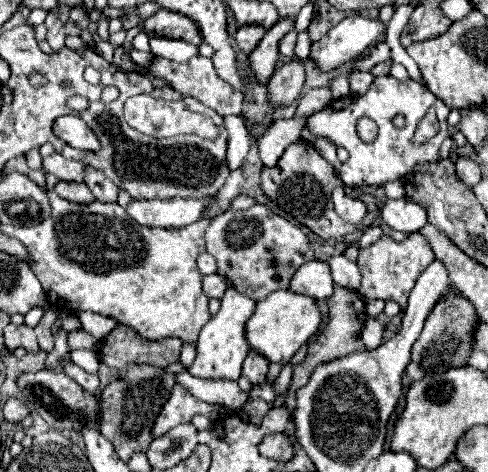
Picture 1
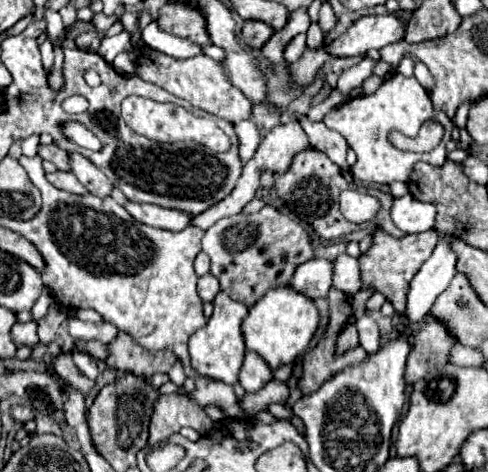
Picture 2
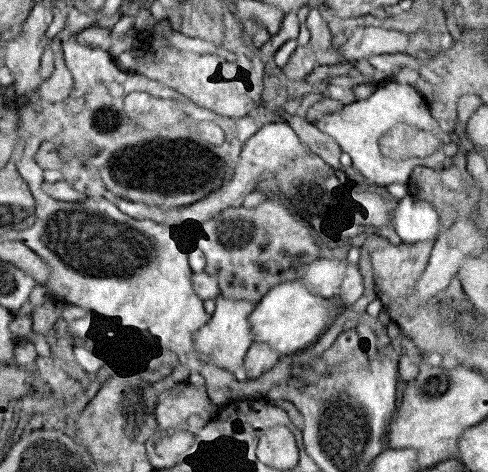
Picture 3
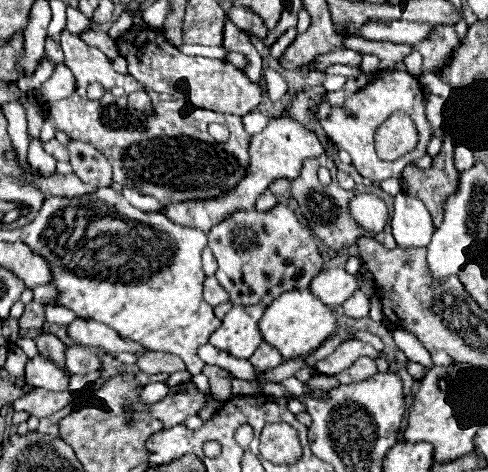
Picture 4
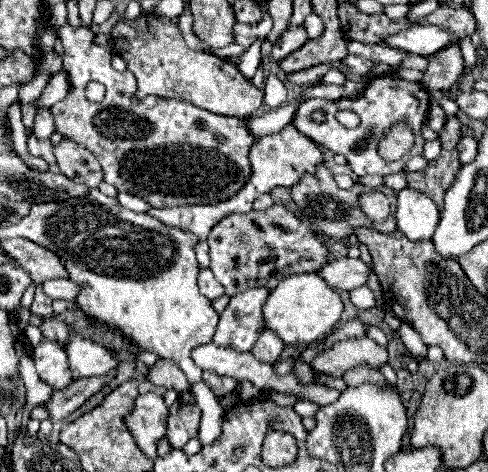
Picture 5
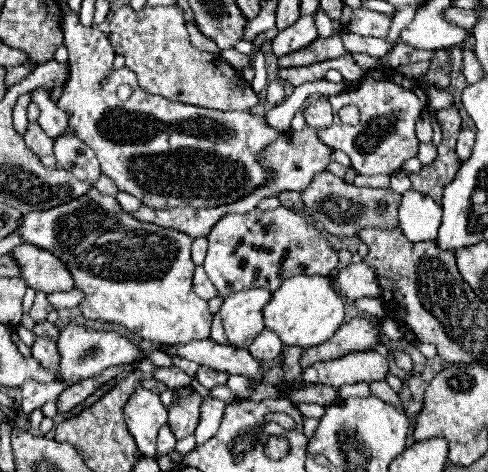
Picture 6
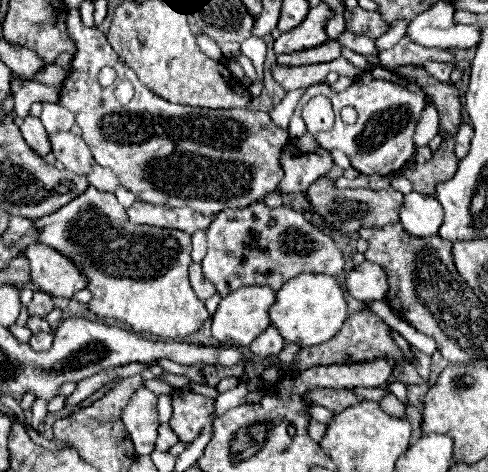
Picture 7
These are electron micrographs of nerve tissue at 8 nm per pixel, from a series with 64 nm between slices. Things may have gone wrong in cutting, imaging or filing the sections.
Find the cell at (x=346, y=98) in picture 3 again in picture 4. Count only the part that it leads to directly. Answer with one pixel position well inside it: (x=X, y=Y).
(x=333, y=84)

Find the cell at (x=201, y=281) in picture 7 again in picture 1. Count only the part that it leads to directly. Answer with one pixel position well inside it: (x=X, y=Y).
(x=214, y=287)

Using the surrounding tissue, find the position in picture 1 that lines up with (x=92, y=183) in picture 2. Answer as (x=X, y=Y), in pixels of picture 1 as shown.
(x=95, y=187)

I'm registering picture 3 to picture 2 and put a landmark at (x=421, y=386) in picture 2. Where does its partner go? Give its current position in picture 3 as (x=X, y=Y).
(x=412, y=385)

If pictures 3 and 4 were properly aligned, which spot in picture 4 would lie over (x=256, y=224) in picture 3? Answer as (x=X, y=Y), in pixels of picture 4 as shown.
(x=265, y=230)

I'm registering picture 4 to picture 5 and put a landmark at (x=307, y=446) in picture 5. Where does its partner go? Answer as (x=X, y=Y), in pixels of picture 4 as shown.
(x=308, y=443)

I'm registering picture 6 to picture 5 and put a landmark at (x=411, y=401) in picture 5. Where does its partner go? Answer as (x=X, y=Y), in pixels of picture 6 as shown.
(x=410, y=400)

